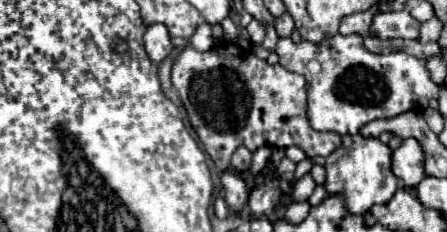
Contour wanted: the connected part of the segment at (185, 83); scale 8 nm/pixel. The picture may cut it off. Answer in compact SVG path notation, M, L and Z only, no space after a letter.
M219 43L211 51L199 53L193 47L187 47L179 53L179 57L173 63L171 71L173 87L179 91L181 103L187 111L189 123L195 129L199 141L203 143L205 151L217 165L217 169L229 169L231 155L239 145L245 145L251 153L259 149L261 145L287 149L291 145L303 149L307 157L323 155L327 157L341 145L341 135L337 133L319 133L309 127L309 119L305 113L305 79L297 73L287 71L285 67L269 65L267 61L257 59L253 53L241 49L235 43Z

